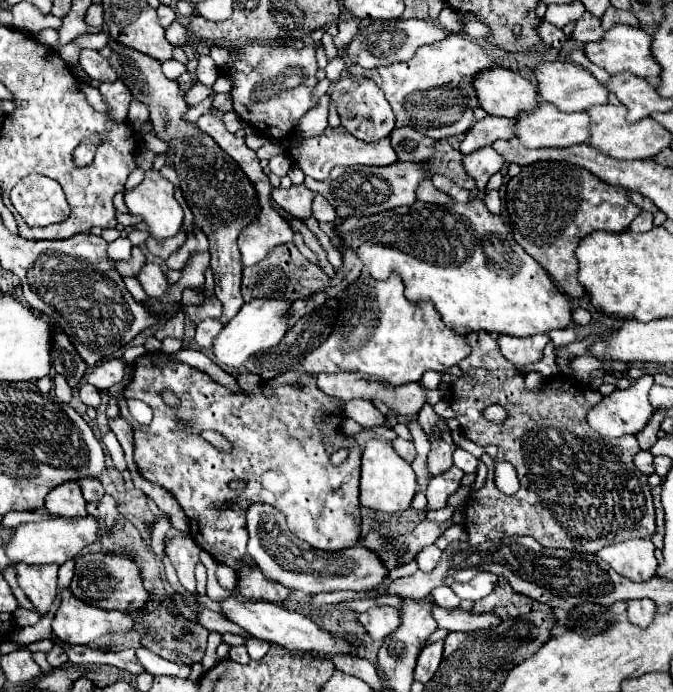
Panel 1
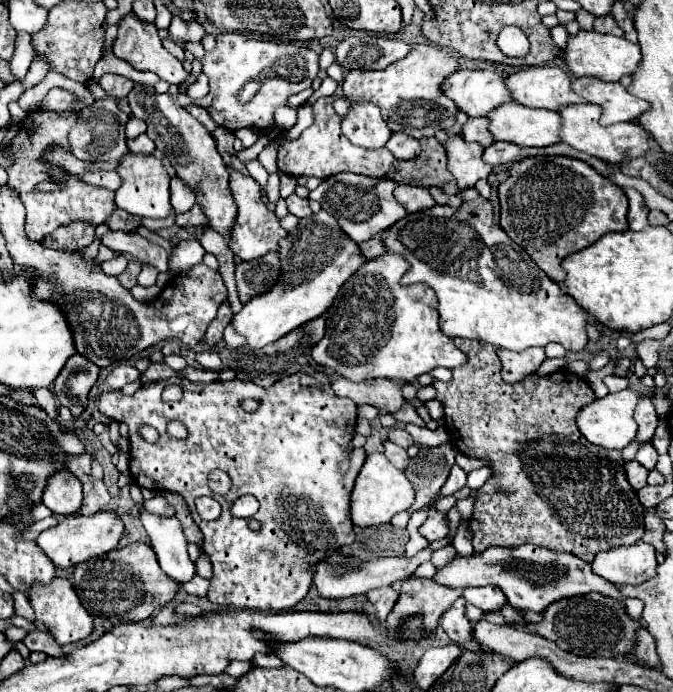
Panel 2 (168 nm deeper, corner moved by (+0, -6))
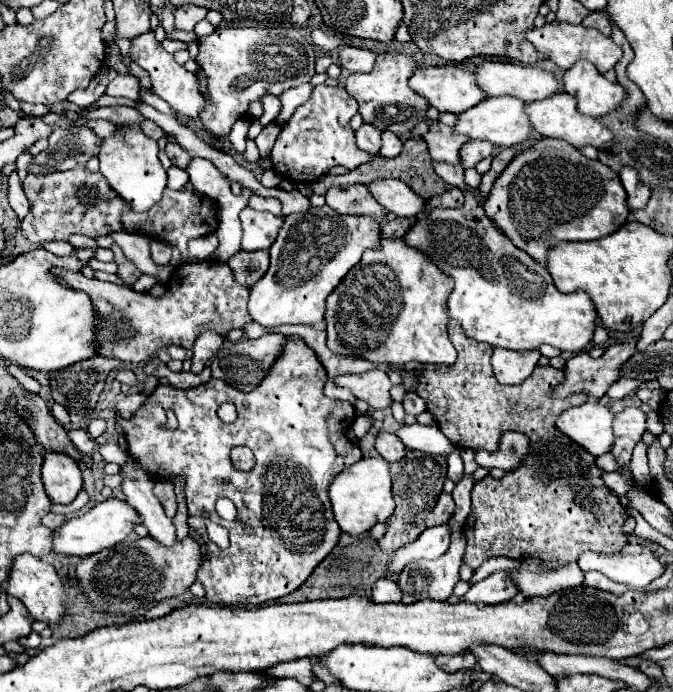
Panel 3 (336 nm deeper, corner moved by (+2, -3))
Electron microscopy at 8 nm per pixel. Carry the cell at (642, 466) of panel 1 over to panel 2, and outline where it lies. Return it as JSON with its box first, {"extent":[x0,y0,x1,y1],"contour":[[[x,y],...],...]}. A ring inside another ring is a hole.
{"extent":[625,461,649,489],"contour":[[[629,461],[625,463],[625,471],[627,471],[627,479],[635,489],[641,489],[647,485],[647,475],[649,471],[639,463],[639,461]]]}

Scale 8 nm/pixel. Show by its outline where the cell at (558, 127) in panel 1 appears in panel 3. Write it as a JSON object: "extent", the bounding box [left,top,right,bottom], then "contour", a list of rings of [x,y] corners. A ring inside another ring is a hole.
{"extent":[453,96,533,148],"contour":[[[513,96],[485,98],[479,104],[475,104],[473,108],[469,108],[457,116],[457,124],[453,126],[453,132],[469,136],[473,140],[487,140],[499,148],[517,146],[523,140],[531,138],[531,134],[533,134],[533,128],[529,128],[529,118],[523,112],[523,104],[525,104],[523,100],[517,100]]]}

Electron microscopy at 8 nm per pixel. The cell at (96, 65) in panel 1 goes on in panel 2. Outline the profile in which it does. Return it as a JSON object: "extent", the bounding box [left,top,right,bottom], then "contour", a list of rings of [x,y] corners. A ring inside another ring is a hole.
{"extent":[99,73,133,97],"contour":[[[105,73],[99,79],[99,85],[105,89],[107,95],[115,95],[115,97],[127,97],[127,93],[133,87],[131,79],[125,79],[121,75],[113,75],[113,73]]]}

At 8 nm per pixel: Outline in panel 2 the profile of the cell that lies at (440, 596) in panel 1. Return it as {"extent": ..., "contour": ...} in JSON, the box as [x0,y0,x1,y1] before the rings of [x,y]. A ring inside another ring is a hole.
{"extent":[439,597,479,649],"contour":[[[459,597],[439,619],[439,625],[445,633],[465,649],[479,649],[479,645],[471,639],[471,621],[465,615],[465,599]]]}

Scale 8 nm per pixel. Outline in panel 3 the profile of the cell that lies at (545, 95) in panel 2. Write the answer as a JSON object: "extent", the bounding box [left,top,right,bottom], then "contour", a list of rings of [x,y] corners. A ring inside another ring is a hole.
{"extent":[475,62,559,102],"contour":[[[483,62],[475,68],[475,80],[487,96],[515,96],[523,102],[543,100],[559,92],[553,74],[515,62]]]}

